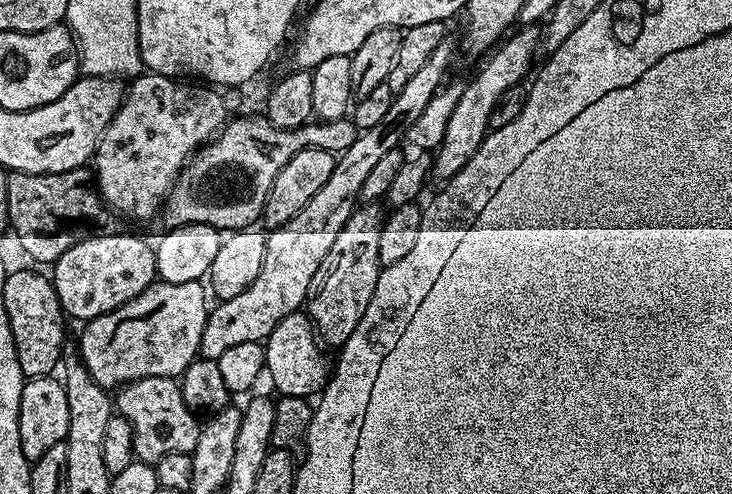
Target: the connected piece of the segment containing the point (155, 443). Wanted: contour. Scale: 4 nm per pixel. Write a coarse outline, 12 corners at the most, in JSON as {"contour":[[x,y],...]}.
{"contour":[[170,376],[115,393],[132,455],[191,454],[201,421]]}

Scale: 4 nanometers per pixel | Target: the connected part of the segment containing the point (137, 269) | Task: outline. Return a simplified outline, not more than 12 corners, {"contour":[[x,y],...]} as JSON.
{"contour":[[91,236],[51,265],[69,317],[87,322],[157,279],[140,236]]}

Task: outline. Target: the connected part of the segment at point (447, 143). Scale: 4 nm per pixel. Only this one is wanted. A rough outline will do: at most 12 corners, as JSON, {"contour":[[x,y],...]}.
{"contour":[[532,26],[513,31],[464,84],[434,152],[451,180],[490,131],[494,102],[517,87],[538,52]]}

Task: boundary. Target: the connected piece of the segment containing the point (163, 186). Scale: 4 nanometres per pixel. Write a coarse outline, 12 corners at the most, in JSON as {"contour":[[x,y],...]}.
{"contour":[[141,74],[94,153],[101,200],[148,220],[224,127],[212,86]]}

